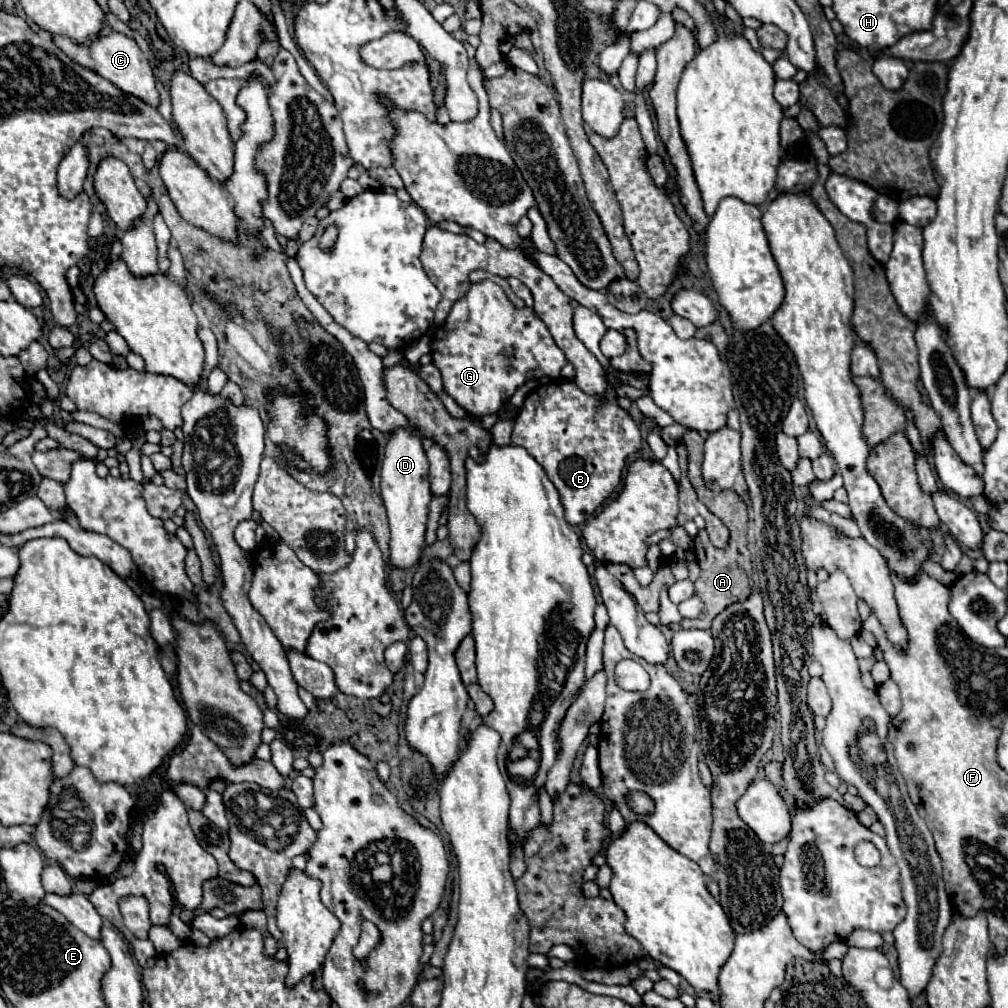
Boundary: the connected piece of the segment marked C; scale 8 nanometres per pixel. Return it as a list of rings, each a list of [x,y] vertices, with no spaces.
[[[111,31],[107,35],[101,35],[97,41],[93,41],[89,45],[89,51],[91,51],[91,59],[95,63],[95,71],[103,79],[107,79],[115,87],[119,87],[123,93],[135,95],[141,101],[149,103],[151,107],[159,107],[161,99],[159,99],[159,91],[155,89],[155,71],[153,71],[147,57],[143,55],[143,51],[137,47],[137,43],[133,39]]]

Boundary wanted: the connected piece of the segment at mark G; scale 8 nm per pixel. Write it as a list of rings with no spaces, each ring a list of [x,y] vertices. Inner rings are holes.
[[[493,281],[473,283],[469,293],[453,305],[447,321],[433,333],[431,355],[443,375],[447,395],[473,415],[495,413],[527,379],[557,379],[567,363],[535,311],[511,305],[505,291]]]

